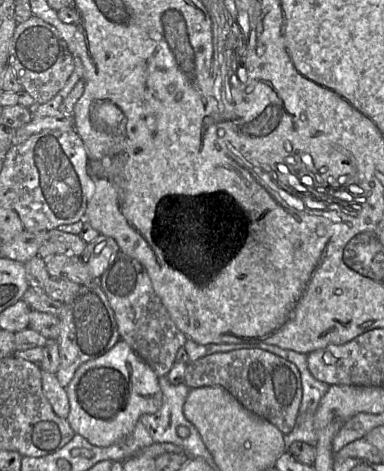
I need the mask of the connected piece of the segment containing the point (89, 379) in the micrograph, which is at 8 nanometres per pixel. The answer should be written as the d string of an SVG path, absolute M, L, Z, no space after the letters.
M120 339L107 353L80 365L65 388L69 400L67 421L89 443L108 447L129 435L139 418L162 405L158 377L134 350Z

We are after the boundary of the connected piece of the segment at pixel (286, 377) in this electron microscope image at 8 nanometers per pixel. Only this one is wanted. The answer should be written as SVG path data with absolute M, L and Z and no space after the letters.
M259 349L214 353L189 362L184 384L190 389L223 387L247 410L268 420L284 435L295 427L303 395L298 368L275 354Z

